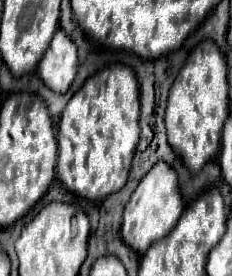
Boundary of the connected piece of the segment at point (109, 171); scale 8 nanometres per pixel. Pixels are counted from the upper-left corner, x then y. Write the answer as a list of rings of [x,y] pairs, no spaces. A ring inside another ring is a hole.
[[[124,64],[108,66],[92,74],[66,104],[58,124],[58,178],[76,196],[100,202],[118,192],[130,172],[140,128],[138,80]]]

